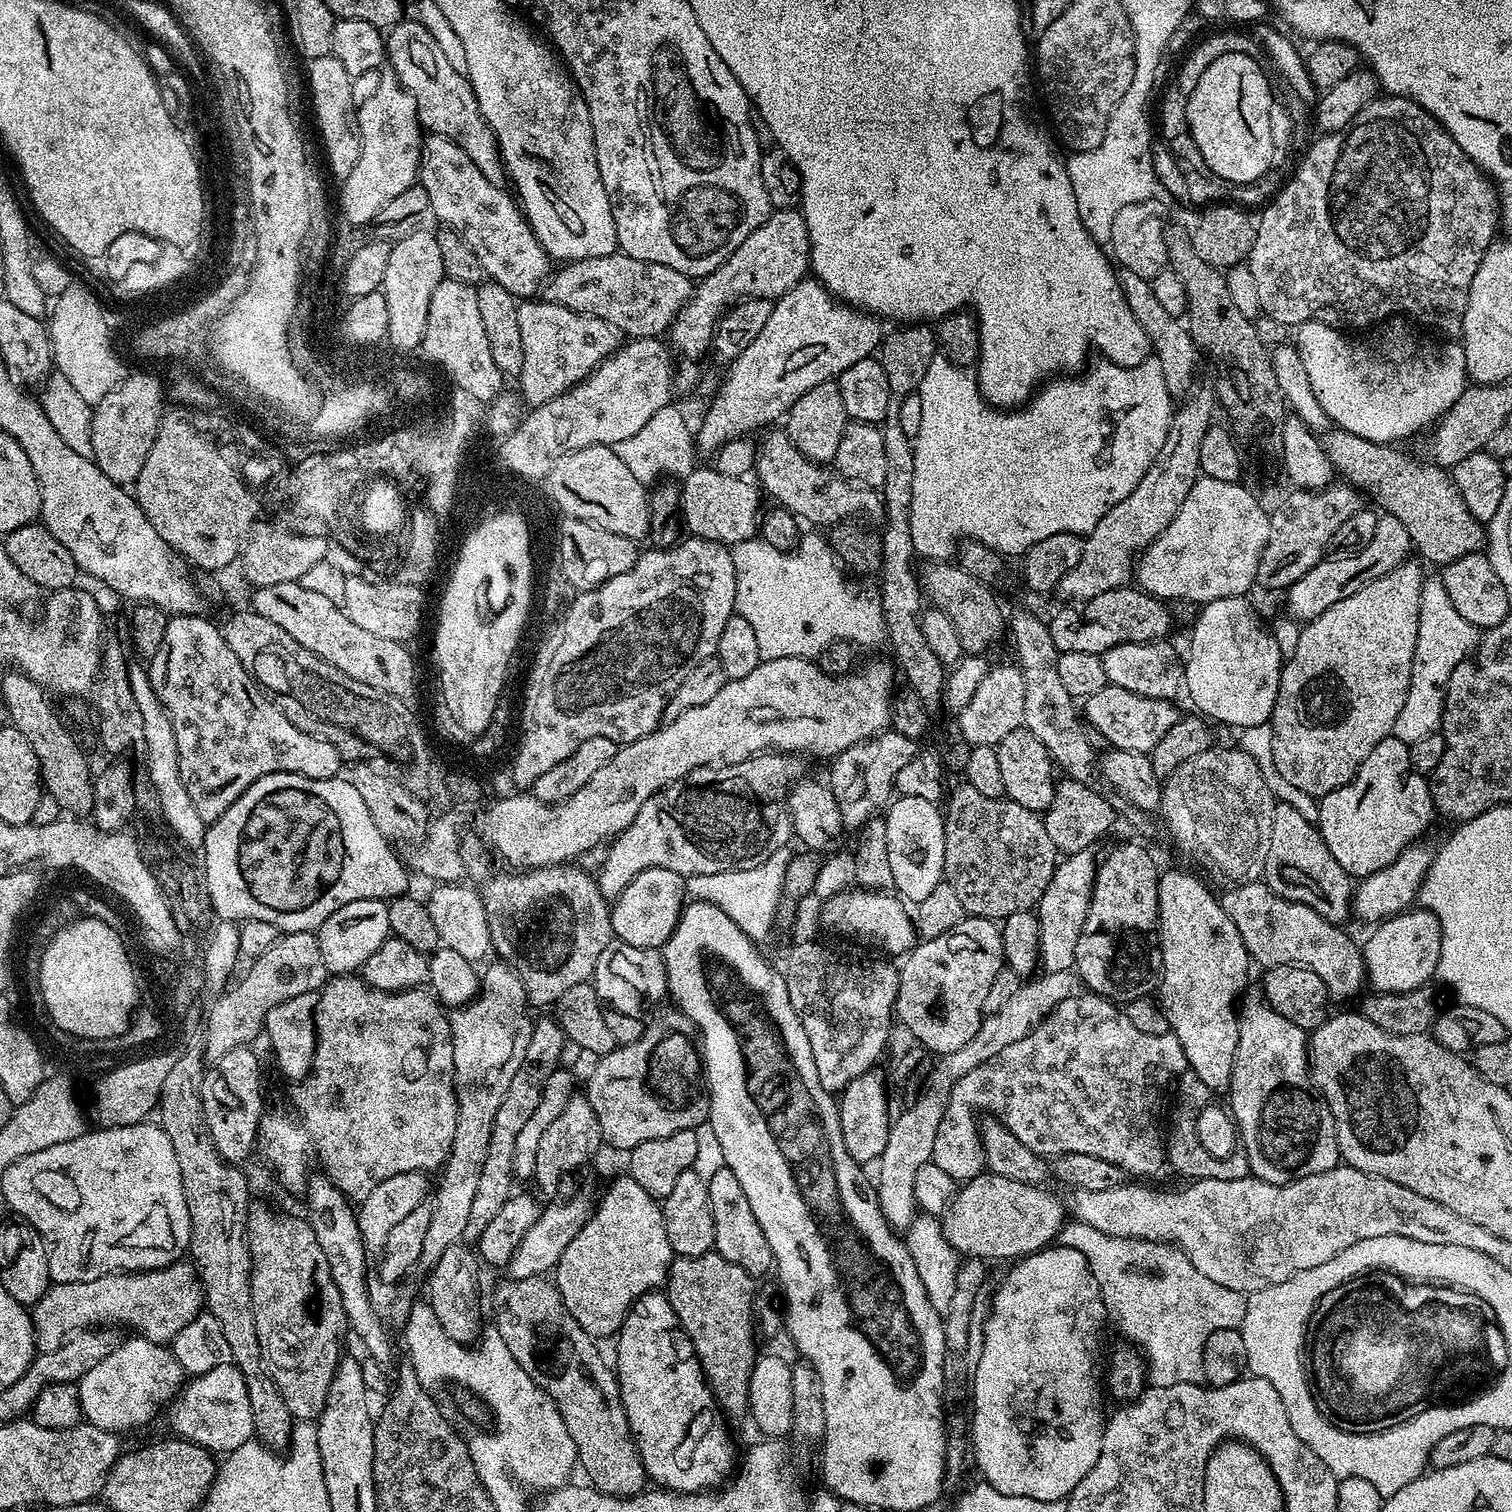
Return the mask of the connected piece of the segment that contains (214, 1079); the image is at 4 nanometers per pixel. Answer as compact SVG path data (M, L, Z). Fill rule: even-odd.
M251 1047L226 1050L222 1058L207 1065L200 1097L204 1107L204 1125L218 1154L228 1164L243 1165L244 1159L257 1147L256 1135L260 1132L260 1117L265 1115L264 1096L260 1093L260 1064Z

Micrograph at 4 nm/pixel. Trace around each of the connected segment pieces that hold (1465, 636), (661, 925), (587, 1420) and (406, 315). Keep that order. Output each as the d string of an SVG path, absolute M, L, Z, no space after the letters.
M1439 578L1425 579L1422 586L1422 602L1418 618L1418 642L1414 650L1410 690L1406 694L1406 706L1392 727L1392 735L1397 736L1403 744L1418 742L1418 738L1435 736L1440 731L1440 719L1444 709L1444 690L1450 682L1450 674L1456 667L1469 659L1478 647L1478 629L1450 602L1450 594Z
M647 868L642 870L622 890L622 894L611 901L612 935L617 940L639 948L663 949L664 943L674 934L680 921L680 913L686 903L686 880L674 870Z
M543 1275L528 1278L504 1278L496 1288L496 1320L494 1326L506 1342L506 1350L514 1354L514 1362L530 1374L532 1381L556 1403L562 1422L566 1422L566 1434L570 1434L576 1447L576 1459L579 1467L589 1476L591 1487L611 1496L631 1498L639 1496L646 1488L646 1477L638 1446L632 1437L630 1422L622 1406L620 1381L616 1378L613 1365L604 1361L602 1353L596 1349L597 1341L574 1322L566 1302L562 1302L555 1283Z
M421 226L416 229L416 231L406 234L401 240L395 241L392 244L392 249L390 250L390 263L386 266L386 278L384 279L383 294L386 298L386 310L390 314L390 322L388 323L388 334L386 337L387 343L392 343L394 347L401 348L402 351L408 352L413 348L413 350L419 349L424 343L424 335L426 334L426 314L430 314L430 298L434 294L434 289L438 286L438 282L445 279L444 267L442 266L442 250L438 246L438 238L436 237L436 232L430 230L427 232L427 227Z

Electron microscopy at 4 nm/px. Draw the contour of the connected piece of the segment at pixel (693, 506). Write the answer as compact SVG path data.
M696 466L682 480L680 510L684 517L684 527L691 535L719 544L731 546L746 542L757 535L760 527L760 496L762 497L761 489L751 479L743 476L730 478L726 474L718 474L715 466Z

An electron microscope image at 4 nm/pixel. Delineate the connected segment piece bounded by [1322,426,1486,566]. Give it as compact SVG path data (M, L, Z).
M1335 426L1323 433L1322 443L1333 473L1365 497L1372 496L1371 503L1381 513L1398 518L1406 526L1406 534L1410 534L1413 549L1430 563L1443 566L1485 547L1485 525L1470 514L1462 494L1458 494L1458 486L1454 486L1451 475L1439 464L1420 465L1414 457L1399 452L1399 447L1376 444Z

